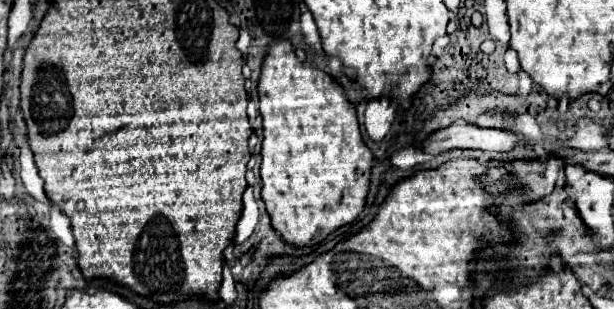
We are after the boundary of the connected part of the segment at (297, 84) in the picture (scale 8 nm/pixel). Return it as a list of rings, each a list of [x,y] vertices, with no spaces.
[[[289,39],[273,41],[259,75],[259,111],[263,117],[261,145],[261,197],[271,215],[273,229],[291,245],[315,245],[337,227],[351,223],[363,209],[369,191],[373,153],[361,137],[355,105],[349,103],[345,89],[325,71],[299,61]]]

